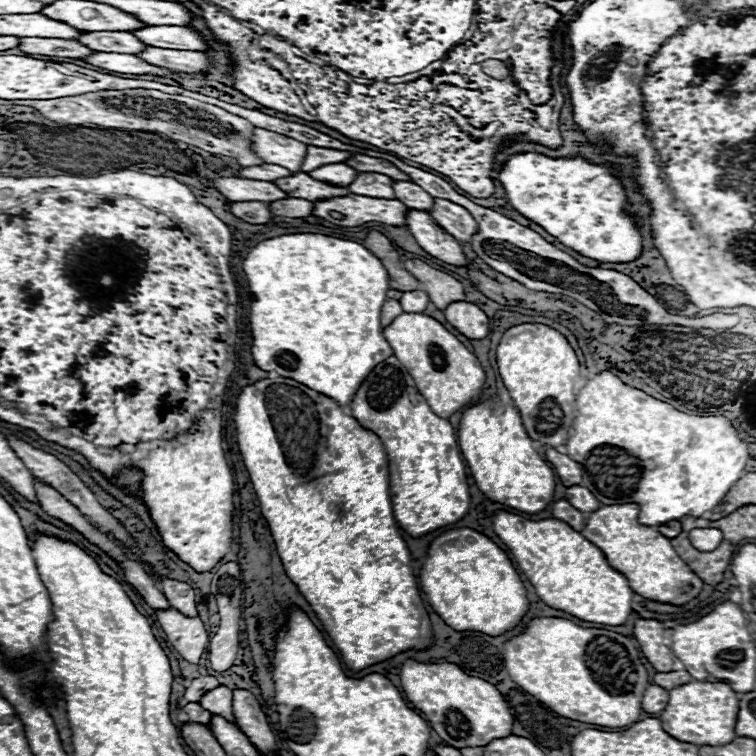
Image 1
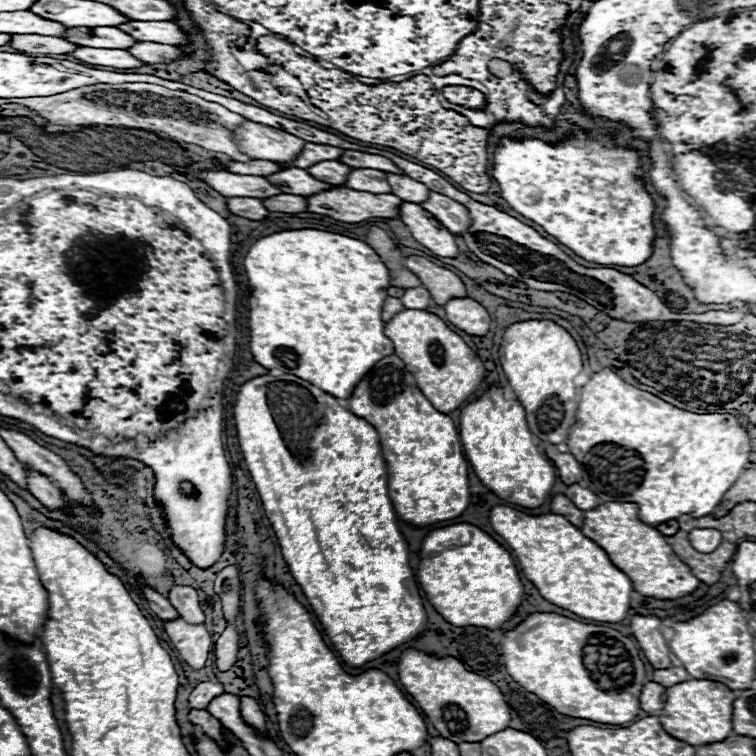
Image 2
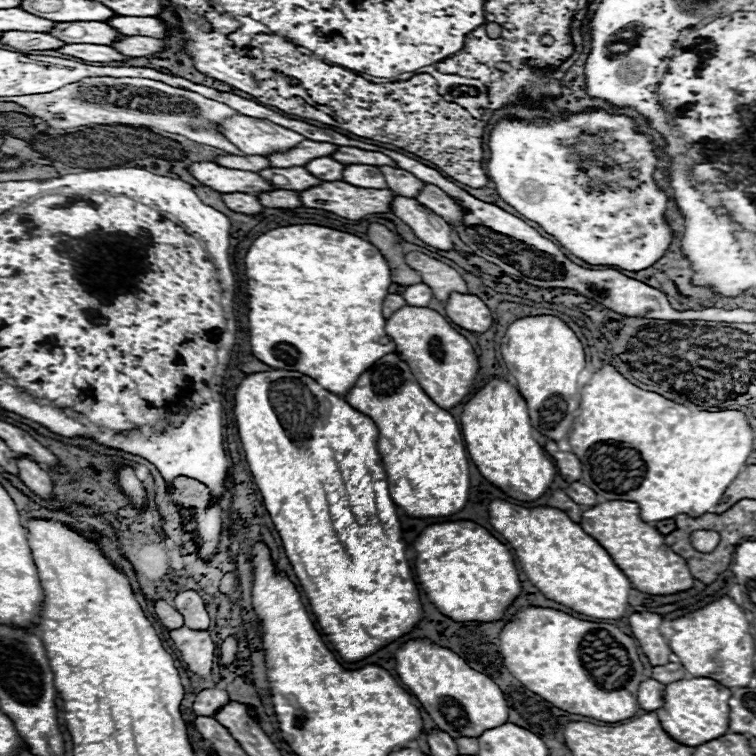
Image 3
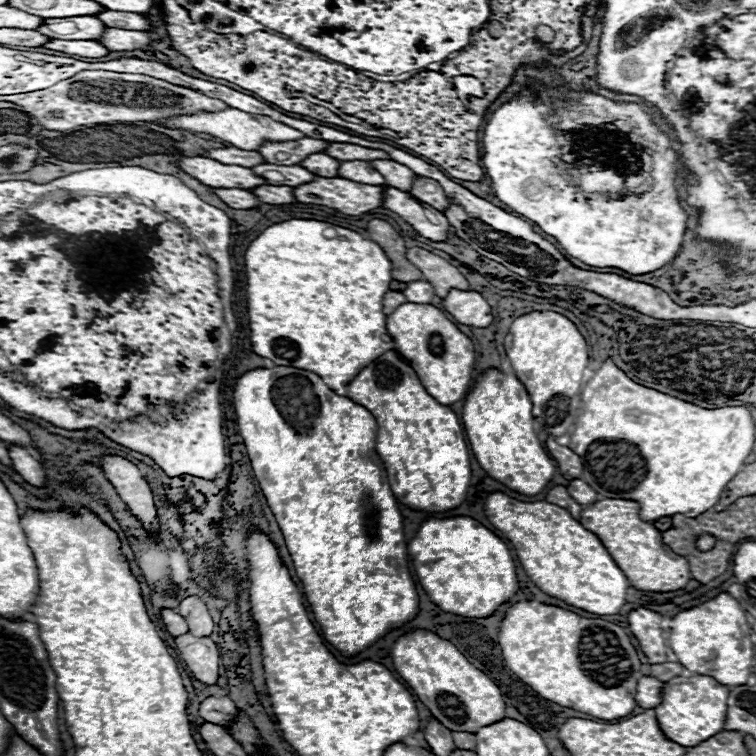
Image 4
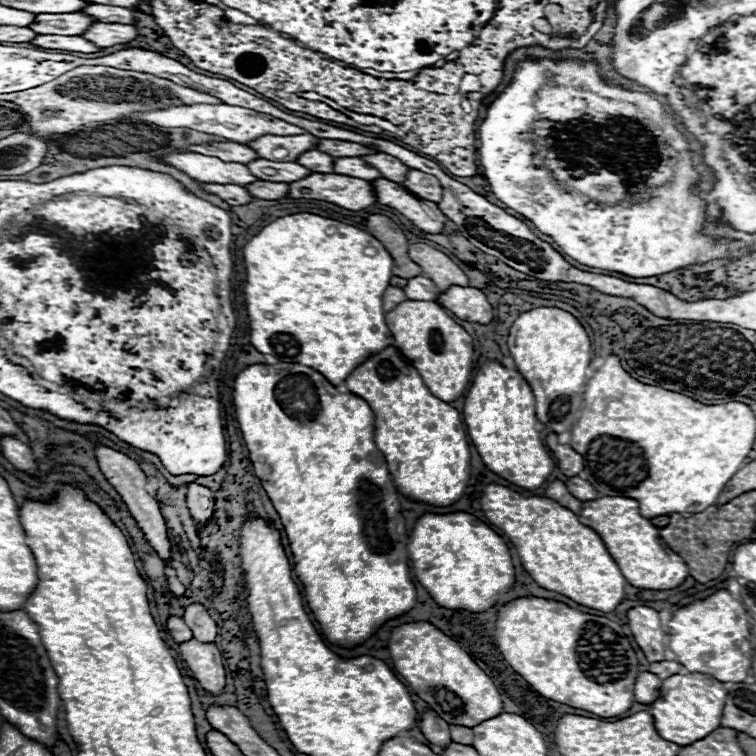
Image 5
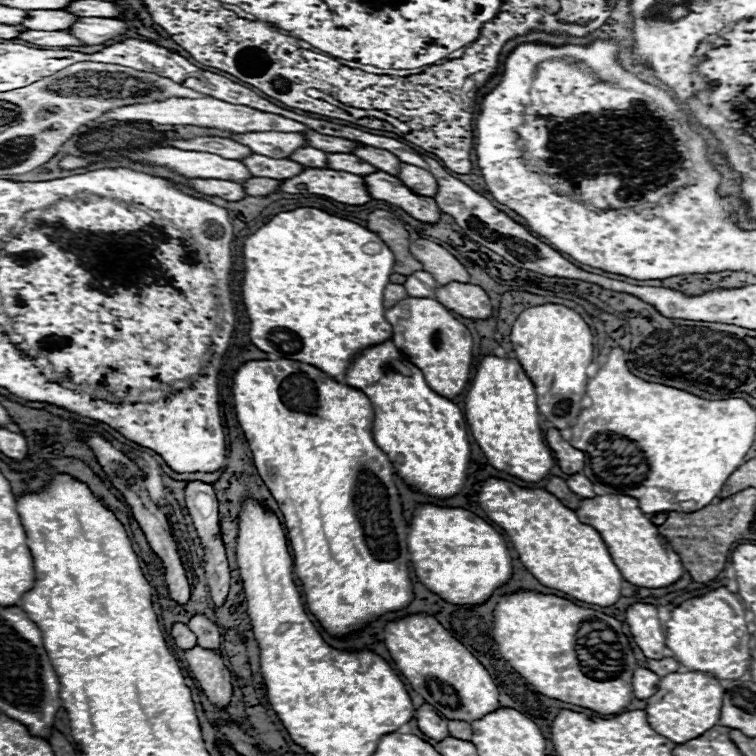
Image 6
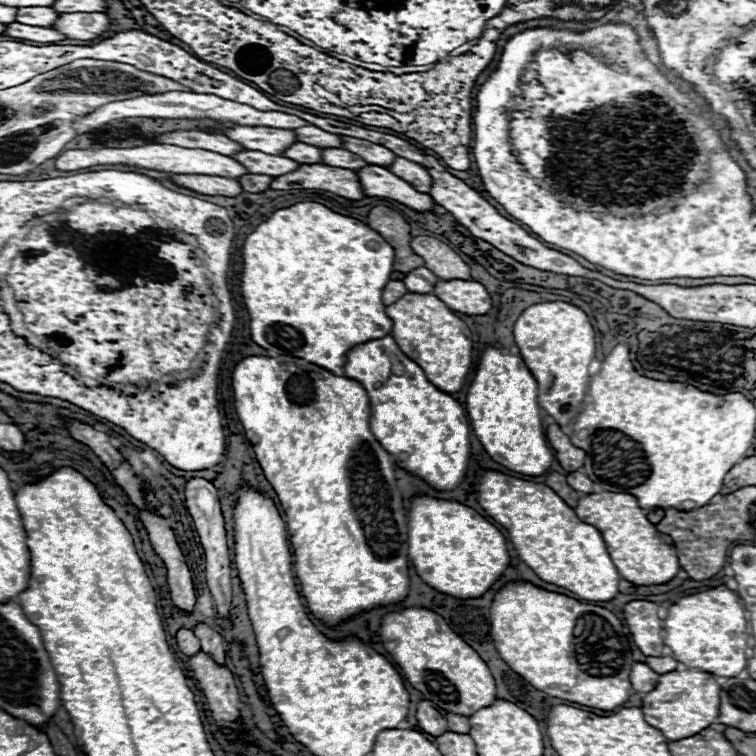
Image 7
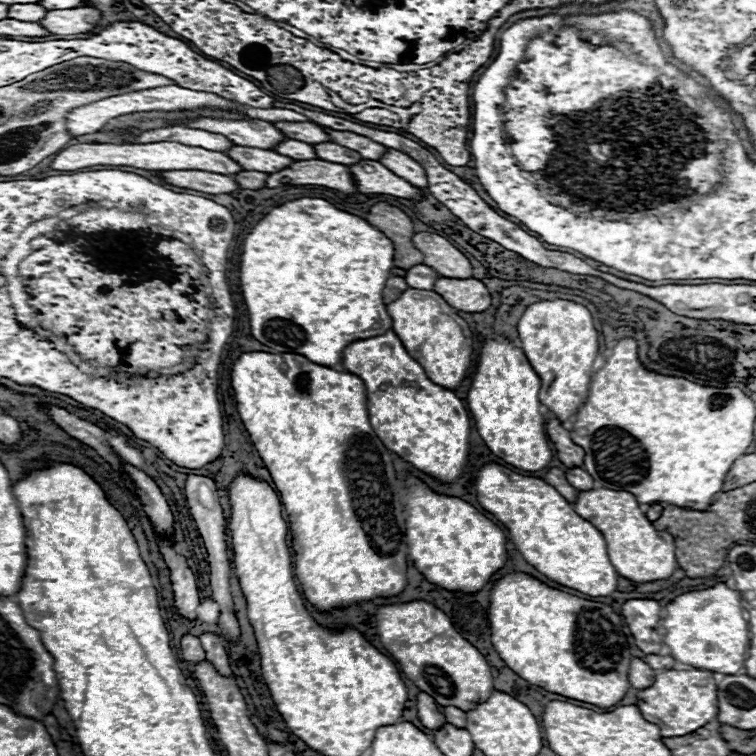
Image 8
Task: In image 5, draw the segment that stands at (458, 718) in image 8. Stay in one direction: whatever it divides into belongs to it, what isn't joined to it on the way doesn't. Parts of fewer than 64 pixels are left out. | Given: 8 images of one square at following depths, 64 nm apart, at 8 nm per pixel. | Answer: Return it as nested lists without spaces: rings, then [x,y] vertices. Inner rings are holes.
[[[450,726],[450,734],[452,734],[452,740],[460,744],[472,744],[472,738],[474,738],[472,730],[462,728],[462,726]]]

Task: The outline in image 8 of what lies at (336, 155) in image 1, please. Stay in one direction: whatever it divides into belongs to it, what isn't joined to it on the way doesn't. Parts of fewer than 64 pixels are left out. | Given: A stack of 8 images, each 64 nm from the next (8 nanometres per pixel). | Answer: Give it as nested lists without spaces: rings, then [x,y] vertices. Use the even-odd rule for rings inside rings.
[[[202,116],[196,120],[184,120],[184,124],[222,134],[236,146],[252,146],[264,150],[272,150],[282,138],[286,138],[280,130],[276,130],[272,124],[266,124],[264,120],[224,120]]]

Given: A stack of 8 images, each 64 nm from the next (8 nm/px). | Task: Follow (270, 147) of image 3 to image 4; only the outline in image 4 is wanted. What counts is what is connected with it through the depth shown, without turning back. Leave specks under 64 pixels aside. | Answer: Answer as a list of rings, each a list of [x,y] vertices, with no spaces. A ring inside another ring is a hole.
[[[230,106],[226,110],[220,110],[220,112],[196,112],[190,116],[172,116],[172,118],[166,118],[164,126],[192,130],[192,132],[200,132],[200,134],[210,134],[210,136],[216,136],[216,138],[220,138],[228,144],[234,144],[238,148],[244,148],[244,150],[258,150],[264,140],[296,140],[296,138],[304,136],[296,128],[290,128],[282,122],[270,120],[268,116],[246,114],[246,112],[230,108]]]

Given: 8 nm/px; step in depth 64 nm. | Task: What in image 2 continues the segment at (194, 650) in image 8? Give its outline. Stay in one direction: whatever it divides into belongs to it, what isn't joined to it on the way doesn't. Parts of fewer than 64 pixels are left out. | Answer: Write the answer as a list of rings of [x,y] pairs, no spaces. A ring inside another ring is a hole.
[[[144,588],[144,596],[146,596],[150,608],[154,610],[154,614],[156,614],[160,620],[166,622],[166,620],[176,620],[176,618],[180,618],[180,614],[172,608],[170,600],[164,598],[162,594],[158,594],[156,590],[152,590],[152,588]]]

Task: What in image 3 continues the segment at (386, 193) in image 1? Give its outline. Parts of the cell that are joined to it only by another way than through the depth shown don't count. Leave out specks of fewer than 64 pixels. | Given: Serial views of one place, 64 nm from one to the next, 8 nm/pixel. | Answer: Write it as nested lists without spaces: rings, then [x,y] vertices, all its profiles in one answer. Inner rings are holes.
[[[348,164],[344,166],[342,176],[348,184],[360,186],[360,188],[388,188],[380,170],[370,168],[368,164]]]

